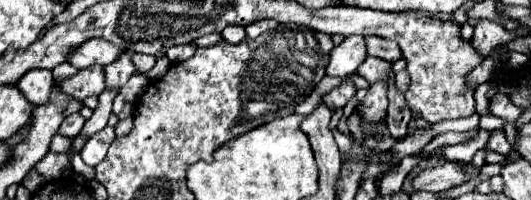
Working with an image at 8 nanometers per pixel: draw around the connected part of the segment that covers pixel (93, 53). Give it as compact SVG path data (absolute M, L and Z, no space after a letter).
M89 39L87 43L83 43L83 47L77 47L75 51L71 51L71 55L67 55L67 63L77 69L87 69L91 65L105 67L113 63L121 53L123 49L115 47L113 43L107 43L103 39Z

